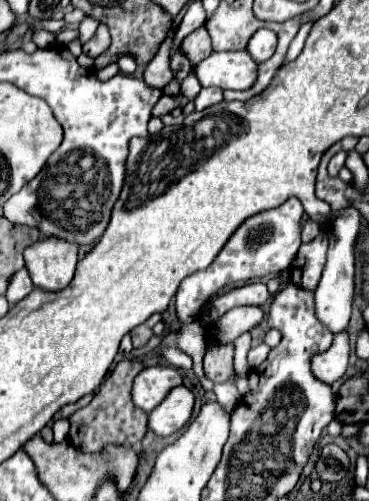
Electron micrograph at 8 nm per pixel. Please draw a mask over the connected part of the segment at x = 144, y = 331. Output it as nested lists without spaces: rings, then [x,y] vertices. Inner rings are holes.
[[[154,314],[152,318],[148,318],[144,324],[140,324],[138,328],[134,328],[134,330],[130,332],[134,348],[144,346],[144,344],[152,338],[152,328],[154,328],[154,324],[156,324],[156,322],[160,322],[160,314]]]

